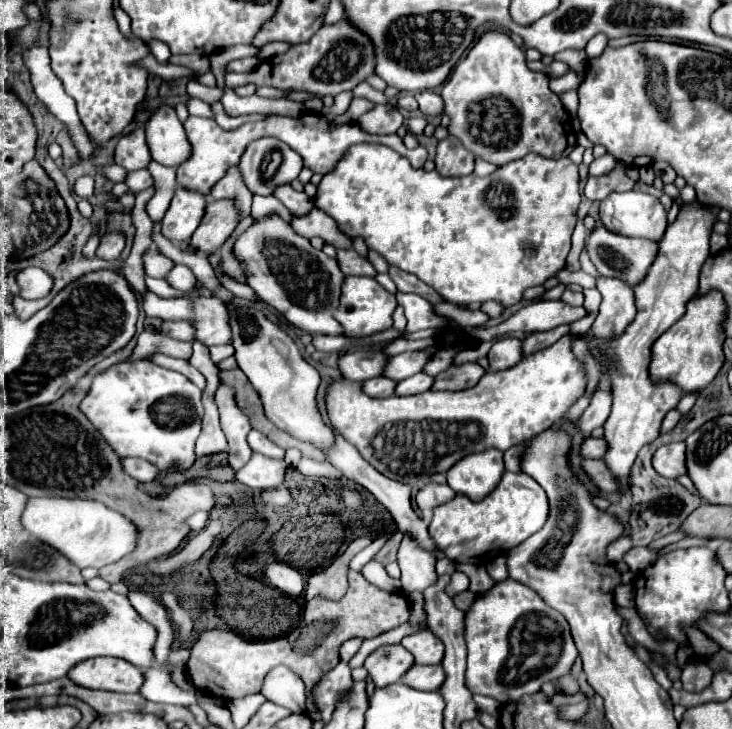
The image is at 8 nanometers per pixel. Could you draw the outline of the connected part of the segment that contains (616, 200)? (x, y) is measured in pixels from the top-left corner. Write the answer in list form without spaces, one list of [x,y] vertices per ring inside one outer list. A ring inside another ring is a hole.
[[[640,191],[608,195],[608,199],[600,203],[600,221],[613,233],[658,241],[668,225],[662,203]]]

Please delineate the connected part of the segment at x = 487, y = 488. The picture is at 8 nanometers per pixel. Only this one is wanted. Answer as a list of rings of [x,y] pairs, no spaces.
[[[484,449],[472,453],[460,463],[454,463],[448,471],[448,485],[456,493],[464,493],[472,501],[484,499],[500,483],[504,473],[504,461],[500,449]]]

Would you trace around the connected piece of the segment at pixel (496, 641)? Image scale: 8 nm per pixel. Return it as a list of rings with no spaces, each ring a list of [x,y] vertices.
[[[514,579],[500,581],[490,591],[478,595],[474,605],[466,613],[466,643],[468,643],[468,687],[470,691],[490,695],[498,703],[506,703],[508,699],[520,699],[526,693],[536,693],[542,687],[542,683],[554,681],[570,673],[574,659],[578,657],[578,649],[572,641],[570,627],[564,615],[548,607],[534,589]]]

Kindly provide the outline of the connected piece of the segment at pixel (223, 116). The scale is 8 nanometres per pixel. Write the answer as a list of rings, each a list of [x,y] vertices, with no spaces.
[[[216,102],[212,104],[211,107],[215,115],[216,123],[220,127],[222,127],[224,130],[227,130],[227,131],[236,129],[240,127],[240,125],[243,125],[248,121],[266,119],[266,116],[267,116],[266,114],[250,114],[250,115],[242,115],[239,117],[230,117],[225,113],[221,102]]]

